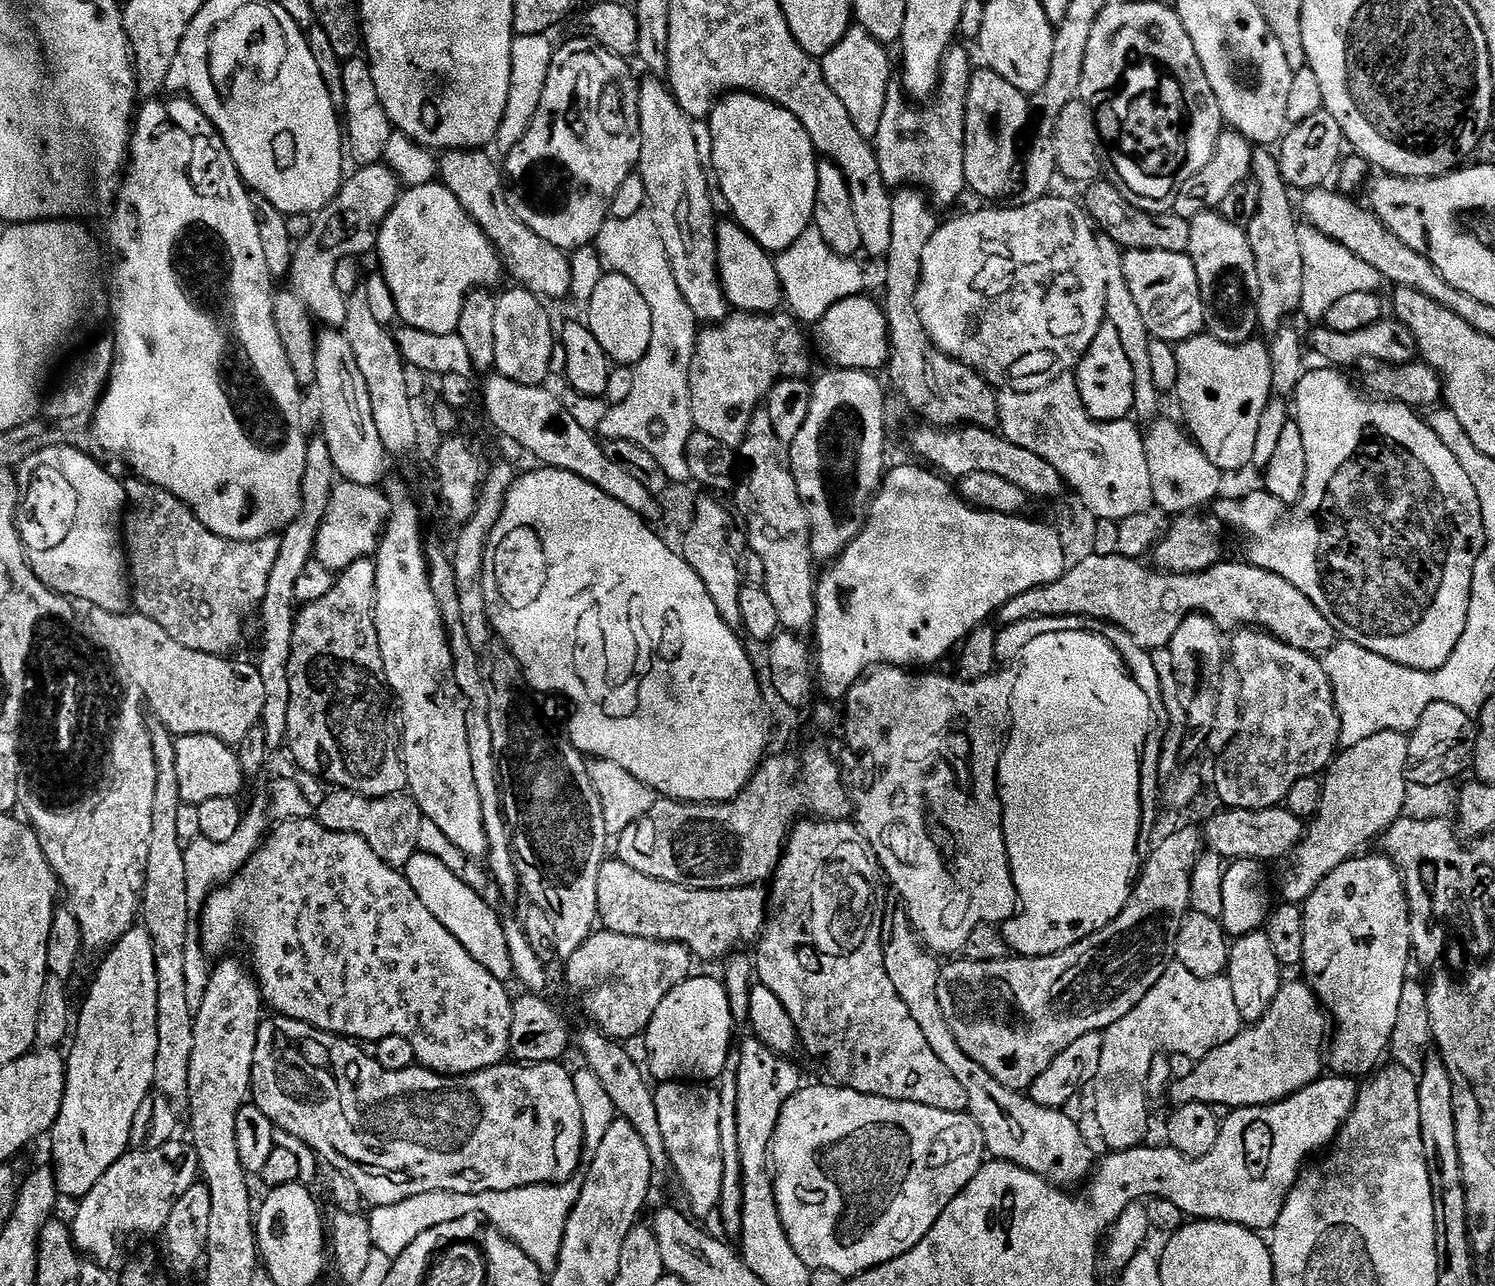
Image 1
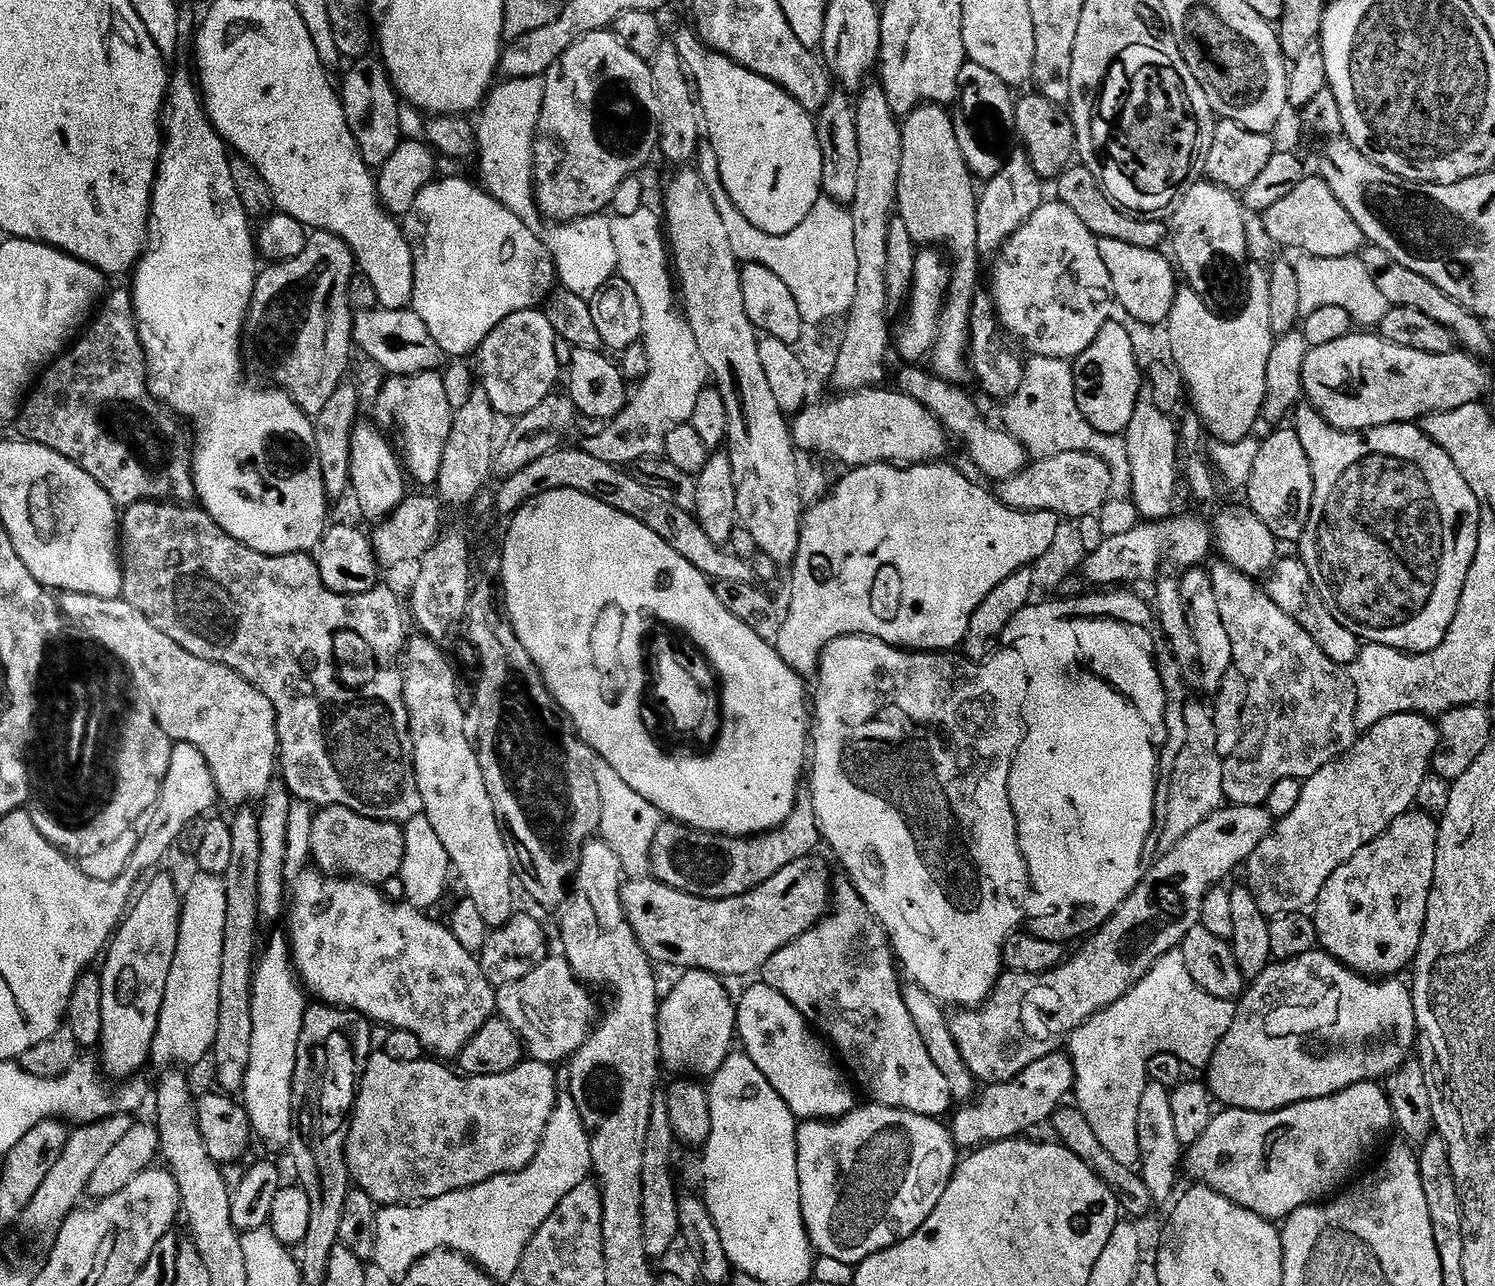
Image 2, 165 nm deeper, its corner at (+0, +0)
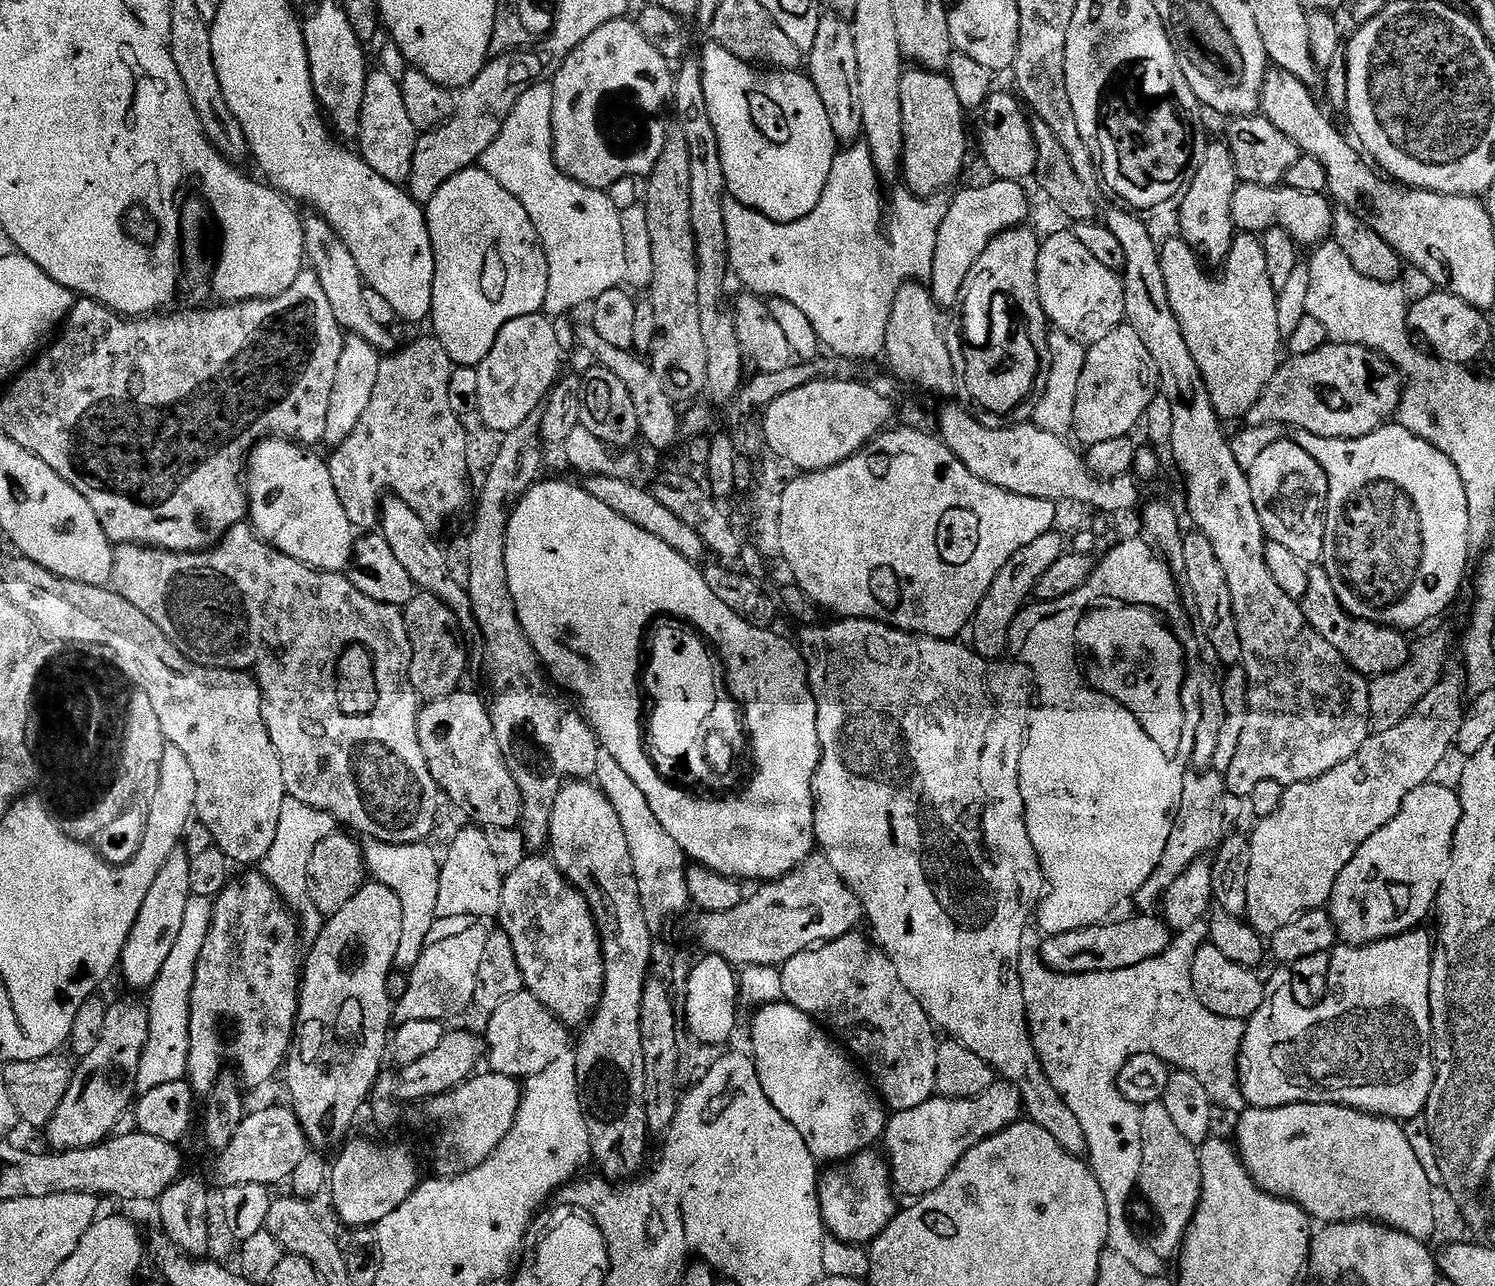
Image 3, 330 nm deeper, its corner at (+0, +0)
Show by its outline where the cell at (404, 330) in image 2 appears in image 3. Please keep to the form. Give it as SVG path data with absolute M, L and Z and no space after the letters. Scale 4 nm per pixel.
M308 214L304 221L304 254L311 271L322 282L322 290L326 293L326 299L330 302L330 310L334 310L334 318L339 322L345 333L358 336L370 342L376 351L381 354L391 354L396 351L398 341L392 337L392 328L383 328L366 310L366 302L362 302L362 269L350 254L346 242L338 238L338 234L321 216Z

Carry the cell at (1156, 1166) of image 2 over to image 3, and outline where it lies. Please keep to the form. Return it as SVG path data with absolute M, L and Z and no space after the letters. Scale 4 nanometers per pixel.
M1145 1104L1139 1109L1142 1126L1142 1170L1138 1185L1139 1195L1144 1195L1146 1203L1156 1215L1156 1237L1150 1240L1154 1254L1165 1262L1171 1261L1179 1253L1194 1214L1200 1205L1202 1194L1202 1166L1197 1145L1186 1142L1170 1118L1166 1106Z

